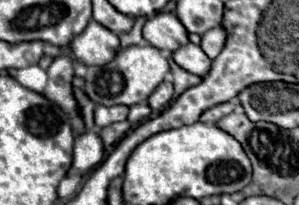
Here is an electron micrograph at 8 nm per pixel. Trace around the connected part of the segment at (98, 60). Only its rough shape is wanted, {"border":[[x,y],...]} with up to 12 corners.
{"border":[[90,20],[72,40],[86,66],[104,66],[120,48],[118,36]]}

